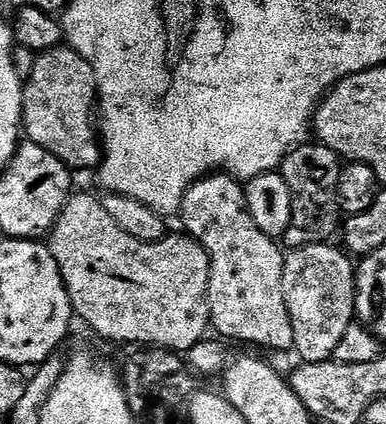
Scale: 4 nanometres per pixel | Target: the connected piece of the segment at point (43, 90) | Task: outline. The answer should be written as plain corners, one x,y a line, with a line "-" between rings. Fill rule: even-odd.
58,46
38,53
35,65
23,84
22,131
30,143
49,150
68,169
98,169
101,163
101,140
97,135
97,93
95,75
72,48

